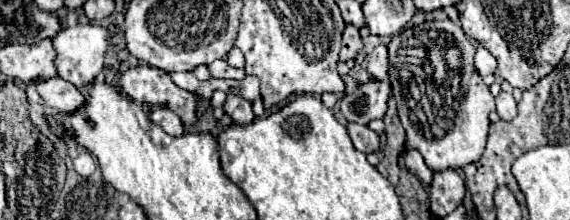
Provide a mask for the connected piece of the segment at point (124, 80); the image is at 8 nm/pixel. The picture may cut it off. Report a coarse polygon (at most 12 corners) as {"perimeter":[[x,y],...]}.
{"perimeter":[[152,66],[126,70],[118,90],[140,104],[174,110],[184,126],[198,120],[200,96]]}

